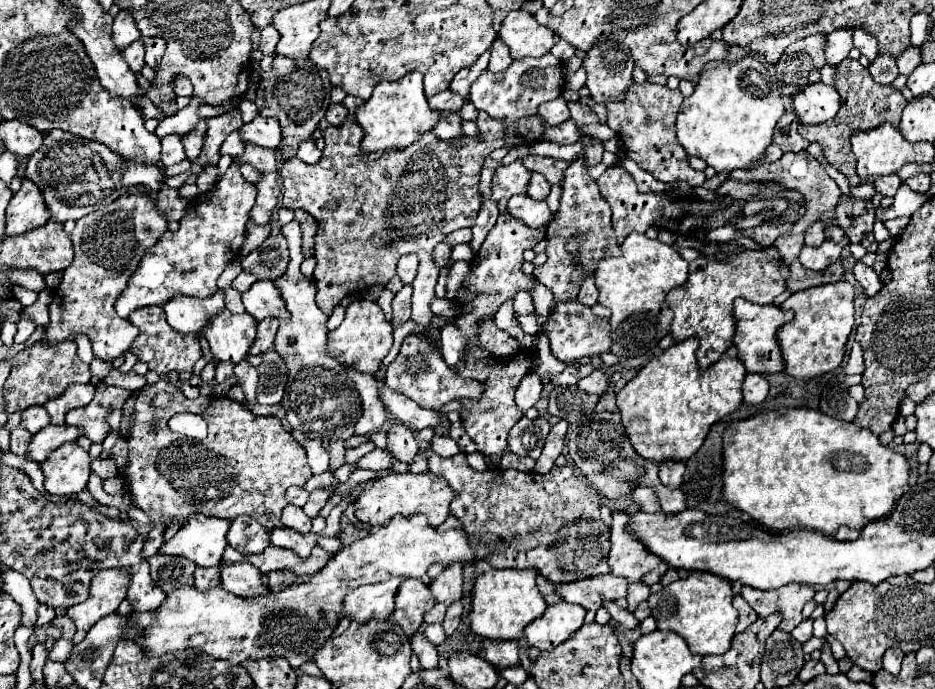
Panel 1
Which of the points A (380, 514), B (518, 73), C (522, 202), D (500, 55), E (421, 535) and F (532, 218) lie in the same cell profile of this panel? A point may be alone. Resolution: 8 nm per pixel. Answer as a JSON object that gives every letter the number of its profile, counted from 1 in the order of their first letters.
{"A":1,"B":2,"C":3,"D":4,"E":5,"F":3}

